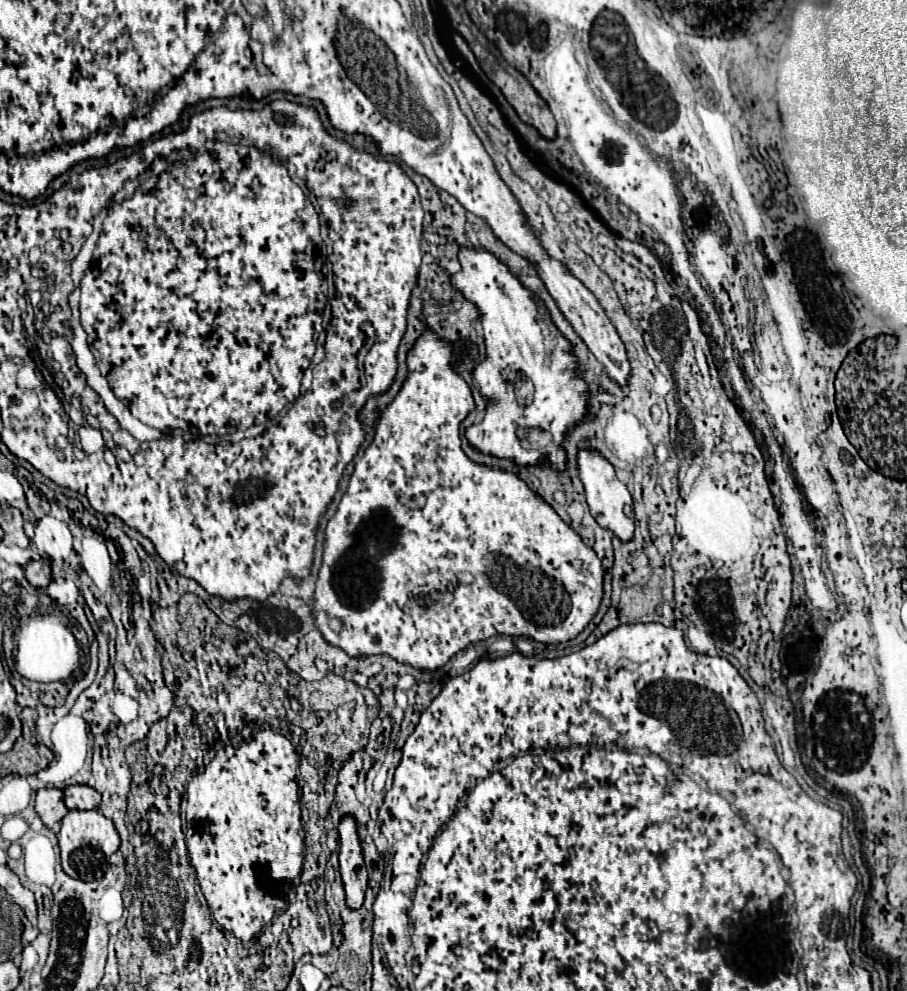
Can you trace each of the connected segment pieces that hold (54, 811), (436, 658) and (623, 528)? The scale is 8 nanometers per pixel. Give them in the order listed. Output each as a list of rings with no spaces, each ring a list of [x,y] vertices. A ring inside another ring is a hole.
[[[58,788],[38,790],[34,808],[48,828],[52,828],[56,822],[60,822],[68,814],[68,808],[64,806],[64,792]]]
[[[428,326],[424,328],[424,332],[418,336],[418,340],[414,342],[414,346],[408,350],[408,358],[406,358],[406,366],[408,366],[408,376],[406,376],[406,380],[404,380],[404,384],[402,384],[402,388],[400,388],[400,392],[396,394],[396,398],[390,402],[390,404],[386,404],[386,408],[384,410],[380,410],[378,412],[378,420],[376,420],[376,426],[374,426],[374,438],[372,438],[372,442],[370,442],[370,446],[364,450],[364,456],[356,462],[356,466],[354,466],[354,472],[352,472],[352,476],[350,476],[350,480],[348,480],[348,490],[344,492],[344,496],[342,496],[342,500],[340,500],[340,504],[338,504],[338,508],[336,508],[336,514],[328,520],[328,526],[326,526],[326,530],[324,530],[324,554],[322,554],[322,566],[320,566],[320,572],[318,572],[318,580],[316,580],[316,588],[314,588],[314,594],[312,594],[312,618],[314,618],[314,626],[322,632],[322,638],[328,642],[328,644],[332,644],[332,646],[336,646],[336,648],[340,648],[340,650],[344,650],[348,656],[352,656],[352,658],[360,658],[360,656],[370,656],[370,654],[386,654],[386,656],[390,656],[390,658],[394,658],[394,660],[398,660],[398,662],[402,662],[402,664],[410,664],[412,668],[416,668],[416,670],[424,670],[424,672],[434,672],[434,670],[438,670],[438,668],[442,668],[456,652],[460,652],[460,650],[464,650],[468,644],[474,644],[474,642],[480,642],[480,640],[486,640],[486,638],[490,638],[490,636],[526,636],[526,638],[534,638],[536,642],[542,642],[542,644],[560,644],[560,642],[568,642],[568,640],[572,640],[572,638],[576,638],[584,628],[586,628],[586,624],[594,618],[594,614],[598,612],[598,606],[600,606],[600,600],[602,600],[602,574],[604,574],[604,570],[602,570],[602,566],[600,566],[600,558],[596,556],[596,552],[588,546],[588,544],[584,544],[584,540],[580,538],[580,534],[576,534],[576,530],[572,530],[558,514],[556,514],[556,510],[552,510],[552,506],[548,506],[548,502],[544,502],[534,490],[530,490],[528,488],[528,484],[524,482],[524,480],[520,480],[518,478],[518,474],[514,474],[514,472],[506,472],[506,470],[496,470],[496,468],[488,468],[488,466],[484,466],[484,464],[478,464],[478,462],[474,462],[474,460],[470,460],[466,454],[464,454],[464,450],[462,450],[462,440],[460,440],[460,424],[464,422],[464,418],[476,408],[476,404],[474,404],[474,398],[472,398],[472,390],[470,390],[470,386],[466,384],[466,380],[458,374],[458,370],[456,370],[456,364],[458,362],[458,358],[456,358],[456,354],[454,354],[454,344],[452,342],[448,342],[448,340],[442,340],[436,332],[432,332]],[[378,510],[386,510],[390,516],[392,516],[392,522],[394,522],[394,526],[398,528],[398,538],[396,538],[396,542],[394,542],[394,546],[390,548],[390,552],[388,554],[384,554],[384,550],[380,548],[380,542],[378,542],[378,548],[374,548],[376,550],[376,556],[372,556],[370,554],[370,540],[368,540],[368,536],[366,536],[366,532],[362,534],[362,532],[358,532],[360,530],[360,526],[362,526],[362,522],[366,522],[374,512],[378,512]],[[332,590],[336,592],[336,596],[338,596],[338,600],[332,600]],[[434,592],[452,592],[452,602],[448,604],[448,606],[416,606],[416,608],[410,608],[408,606],[408,600],[426,600],[430,594],[434,594]]]
[[[582,448],[578,450],[578,476],[584,484],[584,492],[586,492],[586,500],[590,506],[592,516],[596,518],[596,522],[604,528],[610,528],[620,540],[628,542],[634,534],[634,512],[632,512],[632,496],[628,492],[628,488],[616,478],[614,466],[594,448]]]

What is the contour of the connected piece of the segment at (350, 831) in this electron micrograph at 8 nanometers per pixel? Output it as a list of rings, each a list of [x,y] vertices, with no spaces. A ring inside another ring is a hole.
[[[342,816],[338,824],[338,852],[340,852],[340,874],[346,888],[346,902],[350,908],[360,908],[364,892],[368,888],[368,874],[362,858],[360,838],[354,816]]]

